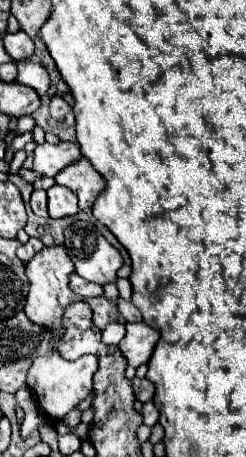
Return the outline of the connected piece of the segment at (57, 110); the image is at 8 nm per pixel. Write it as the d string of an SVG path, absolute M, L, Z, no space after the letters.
M55 95L55 97L51 99L51 117L53 117L53 119L63 121L63 117L65 117L69 111L71 111L71 107L69 107L59 95Z

